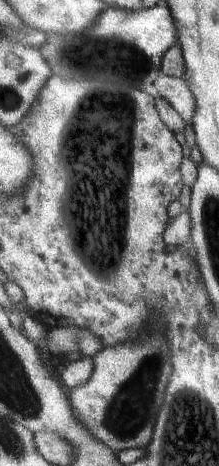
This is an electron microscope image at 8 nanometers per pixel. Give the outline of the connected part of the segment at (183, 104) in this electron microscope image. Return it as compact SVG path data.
M163 74L155 84L158 94L167 99L179 114L192 125L197 110L197 101L187 81L184 78Z

